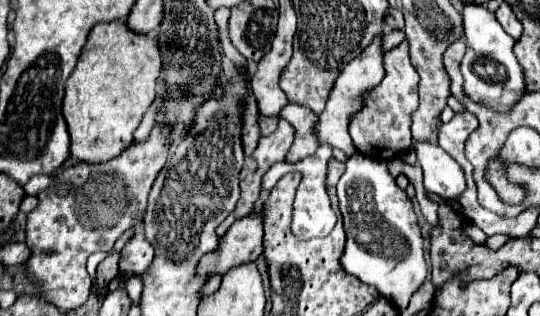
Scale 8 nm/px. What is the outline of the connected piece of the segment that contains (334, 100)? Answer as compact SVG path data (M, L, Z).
M376 36L362 54L358 54L352 62L346 64L346 68L342 70L342 74L338 76L338 82L334 84L334 94L330 94L326 110L320 114L320 120L316 124L316 134L320 142L328 142L334 148L340 148L346 156L352 156L356 152L350 134L348 134L348 120L350 114L354 110L358 110L362 106L362 92L374 88L382 78L384 78L384 50L382 50L382 36Z

